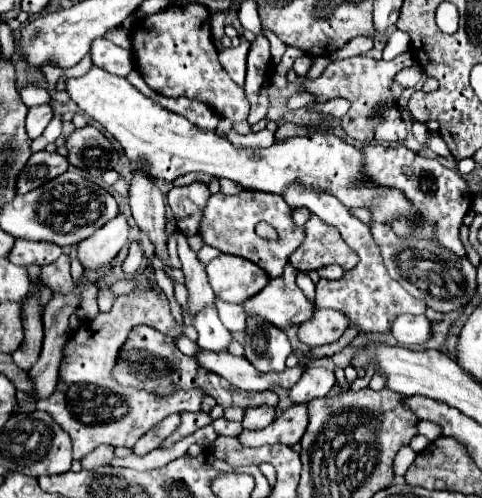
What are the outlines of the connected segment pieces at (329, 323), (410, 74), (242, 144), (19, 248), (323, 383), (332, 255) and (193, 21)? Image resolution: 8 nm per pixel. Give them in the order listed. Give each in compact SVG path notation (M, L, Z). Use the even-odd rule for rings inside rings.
M319 308L315 310L313 318L299 326L299 340L309 346L329 344L341 338L347 328L347 318L339 314L339 310Z
M415 65L401 70L395 76L395 82L401 84L403 88L413 88L421 78L423 78L423 70L419 65Z
M265 128L261 132L251 132L251 134L237 134L235 130L227 134L227 140L233 144L233 146L239 146L239 148L267 148L271 146L271 138L273 134Z
M17 240L13 250L9 252L9 260L17 266L45 266L55 262L59 256L63 254L63 250L55 244L49 242L27 242L27 240Z
M317 366L317 368L307 368L301 376L301 380L289 390L289 400L293 404L307 404L313 398L323 398L335 384L333 370Z
M313 214L305 222L305 232L303 244L289 256L297 270L317 270L327 264L339 264L343 270L351 270L357 264L357 254L345 244L335 226L325 224Z
M189 2L189 4L171 4L165 10L143 18L131 28L131 42L135 42L133 34L137 28L145 32L145 42L141 48L133 44L133 58L135 68L147 82L147 86L163 96L169 98L191 98L199 100L215 110L219 118L229 118L233 124L245 122L249 114L249 102L229 74L223 70L219 62L219 52L211 40L211 24L209 24L209 10L203 4ZM153 24L153 26L151 26ZM149 36L149 38L147 38Z

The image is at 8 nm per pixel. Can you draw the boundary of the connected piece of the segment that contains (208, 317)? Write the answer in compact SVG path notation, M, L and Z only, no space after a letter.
M207 306L207 310L201 310L195 318L193 318L193 326L199 332L199 346L219 352L219 350L227 350L231 338L231 332L227 328L223 328L217 310L213 306Z

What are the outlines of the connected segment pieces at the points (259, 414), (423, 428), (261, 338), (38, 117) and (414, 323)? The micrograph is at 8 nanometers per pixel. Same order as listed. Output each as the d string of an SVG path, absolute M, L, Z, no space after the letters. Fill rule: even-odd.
M249 406L245 408L243 428L247 430L261 430L275 420L275 408L271 406Z
M419 422L417 432L423 434L423 436L427 436L429 440L435 440L435 438L441 436L441 428L437 424L433 424L433 422Z
M247 318L245 358L259 372L285 370L285 360L291 354L291 344L283 330L263 322L261 318Z
M49 104L29 108L29 114L27 114L27 134L29 134L29 138L33 138L33 140L39 138L43 134L43 130L47 128L47 124L51 122L51 118L53 118L53 112L51 112Z
M401 314L395 318L391 334L397 338L399 344L415 346L415 344L423 344L429 338L429 330L431 330L431 322L425 316Z

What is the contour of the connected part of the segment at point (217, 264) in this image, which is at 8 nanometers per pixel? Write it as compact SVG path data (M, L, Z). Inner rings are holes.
M221 254L211 260L207 264L207 274L215 296L235 304L251 298L269 282L259 266L233 254Z

